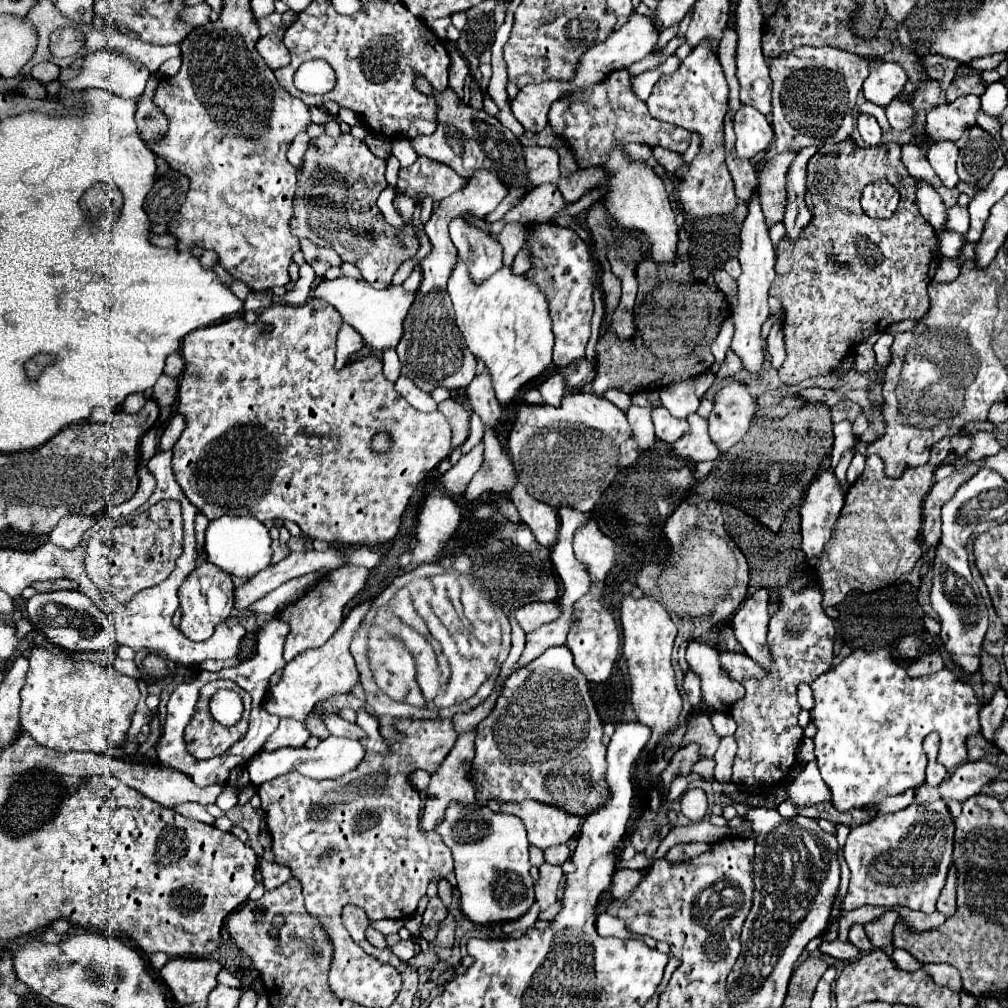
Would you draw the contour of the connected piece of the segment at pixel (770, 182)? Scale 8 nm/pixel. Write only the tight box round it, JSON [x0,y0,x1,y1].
[760,153,796,225]

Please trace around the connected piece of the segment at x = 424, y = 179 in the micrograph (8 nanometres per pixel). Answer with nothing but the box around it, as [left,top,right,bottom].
[398,157,466,201]

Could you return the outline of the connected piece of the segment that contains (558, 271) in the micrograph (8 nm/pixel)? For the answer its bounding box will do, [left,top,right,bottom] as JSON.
[528,223,594,367]

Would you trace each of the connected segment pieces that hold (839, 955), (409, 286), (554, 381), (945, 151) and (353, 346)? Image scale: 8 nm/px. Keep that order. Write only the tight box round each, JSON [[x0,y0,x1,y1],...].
[[820,941,860,959],[402,267,422,293],[538,373,566,407],[928,141,960,189],[336,324,364,369]]

